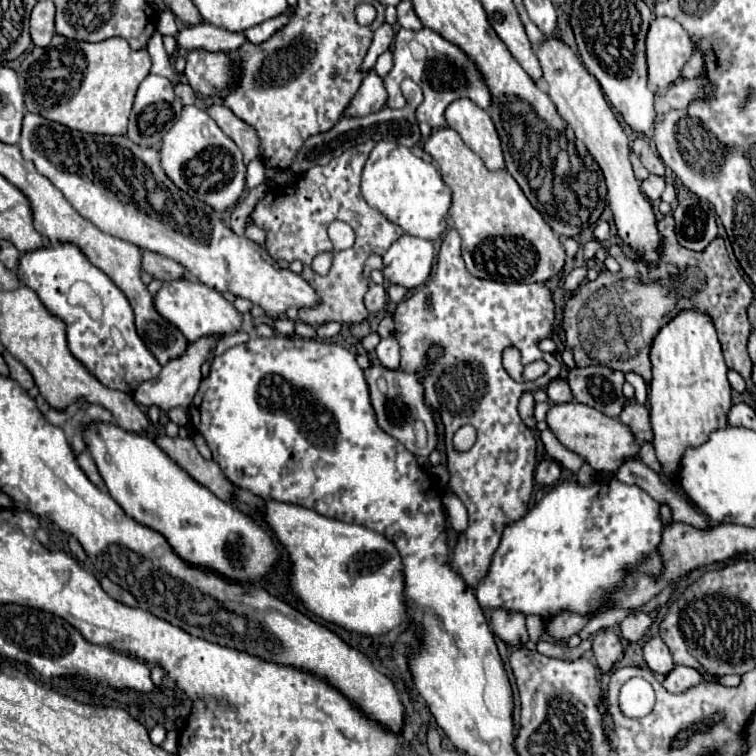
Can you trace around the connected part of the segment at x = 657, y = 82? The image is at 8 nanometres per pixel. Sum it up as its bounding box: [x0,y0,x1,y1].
[645,17,693,91]

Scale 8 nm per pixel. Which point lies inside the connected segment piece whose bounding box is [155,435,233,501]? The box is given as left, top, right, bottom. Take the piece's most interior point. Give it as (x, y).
(207, 473)

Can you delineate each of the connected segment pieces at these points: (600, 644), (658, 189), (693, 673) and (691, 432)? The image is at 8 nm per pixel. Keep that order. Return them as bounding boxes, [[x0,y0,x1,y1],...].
[[593,629,623,673],[641,175,665,201],[663,665,701,693],[649,309,733,493]]

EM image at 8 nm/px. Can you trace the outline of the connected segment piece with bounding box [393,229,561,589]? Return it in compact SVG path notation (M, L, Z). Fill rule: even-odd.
M449 229L443 235L435 273L427 279L427 283L423 283L411 295L407 295L397 305L395 315L393 315L393 321L395 321L393 335L401 347L401 369L419 371L425 365L427 347L431 343L443 345L443 355L431 367L429 377L423 379L423 385L425 385L427 403L441 413L441 419L445 425L447 469L451 473L449 487L463 501L463 505L469 511L469 527L465 533L461 533L461 537L455 545L457 549L453 551L451 565L457 573L461 573L461 577L473 589L477 589L477 583L489 573L493 553L497 551L497 547L501 543L503 529L509 523L519 521L529 511L529 499L533 493L533 473L535 473L535 465L537 465L537 457L535 457L537 443L535 443L533 433L521 421L521 417L517 413L517 401L519 401L521 393L533 391L537 387L545 387L549 381L553 381L559 375L561 363L557 361L557 357L551 353L543 353L537 347L539 339L551 337L551 327L553 327L553 319L555 319L553 309L555 309L555 305L551 301L551 291L543 283L497 283L497 281L473 277L465 269L465 263L461 257L461 237L455 229ZM427 295L433 297L431 309L425 307ZM515 343L519 343L523 363L529 363L535 359L545 359L549 363L549 371L535 381L517 383L515 379L511 379L509 373L501 365L501 351L509 345L515 345ZM465 423L471 423L477 429L477 441L469 451L457 451L453 447L453 433Z

